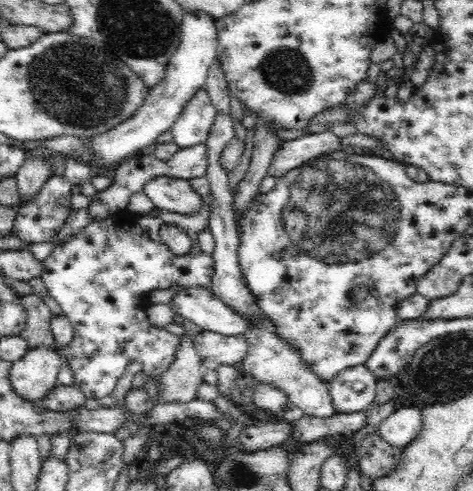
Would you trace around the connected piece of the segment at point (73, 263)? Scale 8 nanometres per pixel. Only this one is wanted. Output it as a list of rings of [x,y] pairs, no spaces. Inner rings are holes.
[[[209,194],[202,199],[202,208],[189,215],[155,209],[145,215],[128,216],[128,232],[124,230],[126,220],[122,218],[122,213],[112,214],[110,218],[104,218],[100,222],[89,222],[72,240],[64,244],[54,244],[52,256],[42,261],[42,279],[48,287],[48,292],[74,329],[72,340],[60,348],[60,353],[64,364],[72,370],[74,382],[71,385],[77,388],[84,398],[100,400],[110,396],[117,380],[122,378],[131,362],[140,362],[146,376],[154,378],[156,383],[159,382],[161,372],[167,369],[174,358],[179,336],[148,325],[146,308],[149,304],[145,294],[151,290],[170,290],[174,286],[184,289],[207,287],[211,284],[215,272],[213,259],[200,250],[198,236],[200,232],[209,229],[208,222],[214,202],[215,199]],[[162,223],[175,224],[188,234],[191,240],[188,253],[176,255],[162,243],[158,235],[158,226]]]

